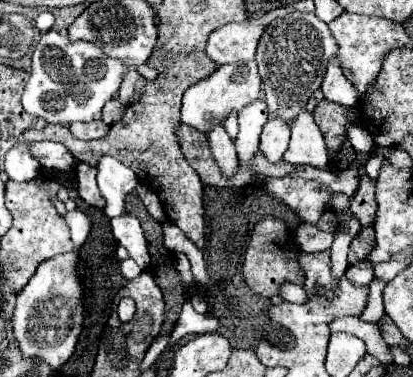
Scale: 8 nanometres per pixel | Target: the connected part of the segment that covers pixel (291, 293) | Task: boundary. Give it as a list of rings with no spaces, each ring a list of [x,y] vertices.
[[[283,283],[283,287],[279,289],[279,295],[291,303],[305,303],[309,299],[305,289],[301,285],[293,285],[293,283]]]

